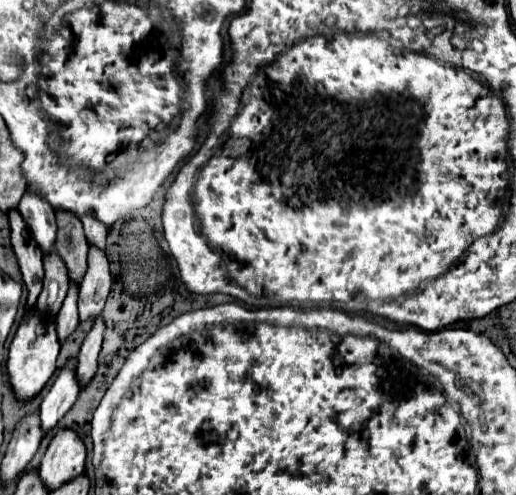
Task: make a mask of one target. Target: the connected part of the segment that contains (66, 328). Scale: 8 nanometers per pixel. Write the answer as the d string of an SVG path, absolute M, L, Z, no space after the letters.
M69 287L67 291L67 297L63 301L63 307L55 319L55 331L57 331L57 337L59 337L59 343L65 343L77 329L79 325L79 317L77 317L77 291L79 287Z

